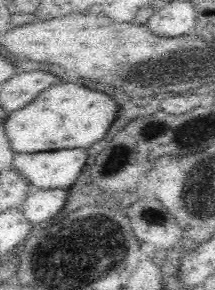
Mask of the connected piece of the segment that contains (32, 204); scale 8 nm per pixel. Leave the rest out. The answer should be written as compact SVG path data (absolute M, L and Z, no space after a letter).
M68 189L33 190L20 206L21 212L29 220L29 224L41 223L57 215L57 211L65 205Z

